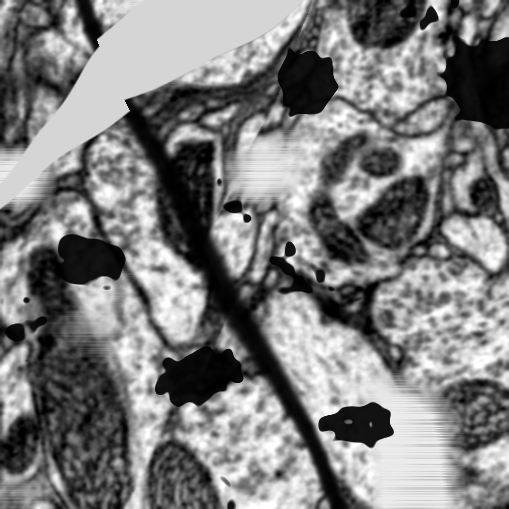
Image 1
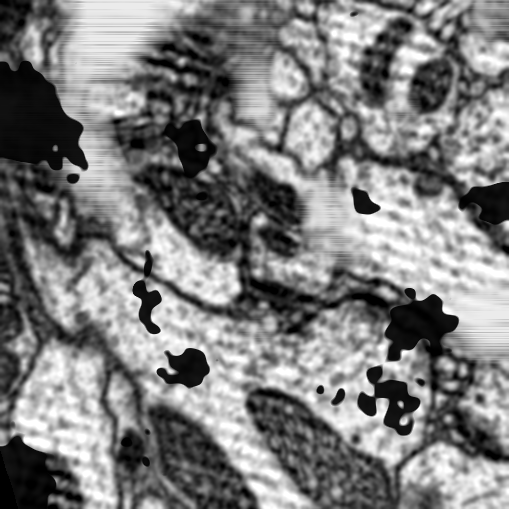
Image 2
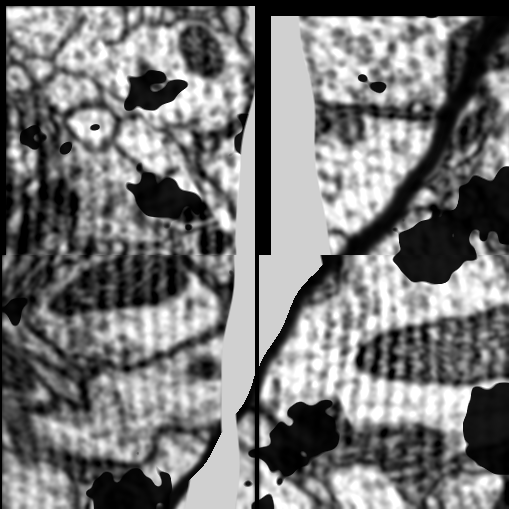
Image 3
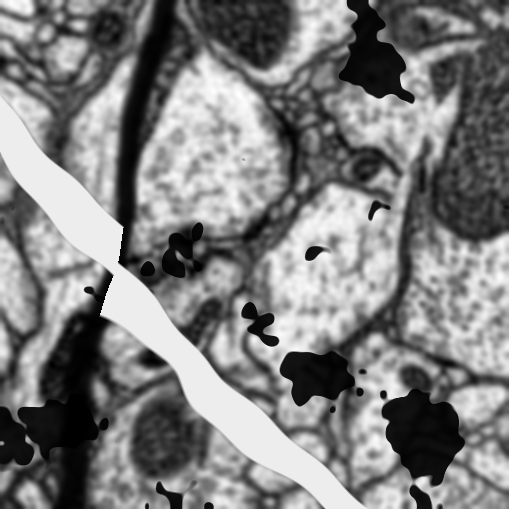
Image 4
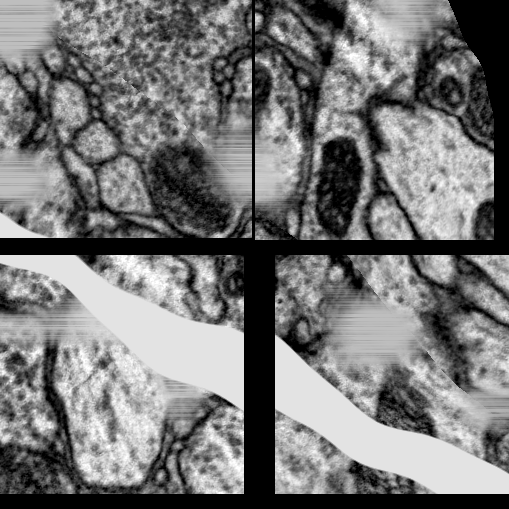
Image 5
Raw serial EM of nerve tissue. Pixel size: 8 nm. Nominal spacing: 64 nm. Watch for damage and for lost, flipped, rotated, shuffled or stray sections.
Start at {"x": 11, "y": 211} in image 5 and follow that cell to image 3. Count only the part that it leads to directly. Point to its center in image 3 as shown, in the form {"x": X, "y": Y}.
{"x": 151, "y": 10}

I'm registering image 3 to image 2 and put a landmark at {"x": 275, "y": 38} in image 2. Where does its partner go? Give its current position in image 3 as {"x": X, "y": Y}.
{"x": 56, "y": 116}

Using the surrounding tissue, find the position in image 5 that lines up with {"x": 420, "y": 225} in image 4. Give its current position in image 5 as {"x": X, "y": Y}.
{"x": 51, "y": 443}

